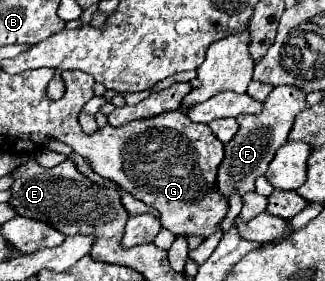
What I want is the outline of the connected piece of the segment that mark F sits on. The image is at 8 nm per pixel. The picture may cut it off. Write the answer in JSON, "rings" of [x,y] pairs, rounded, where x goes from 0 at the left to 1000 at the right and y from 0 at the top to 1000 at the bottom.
{"rings":[[[843,313],[825,335],[800,406],[788,406],[788,413],[745,406],[745,413],[726,420],[738,456],[732,456],[726,484],[708,505],[689,512],[689,569],[671,591],[671,619],[665,619],[665,669],[695,712],[714,698],[720,676],[732,676],[738,698],[782,676],[788,633],[818,612],[818,598],[837,577],[849,534],[886,498],[886,477],[898,463],[911,406],[948,384],[935,349],[942,349],[942,335],[929,320]]]}

